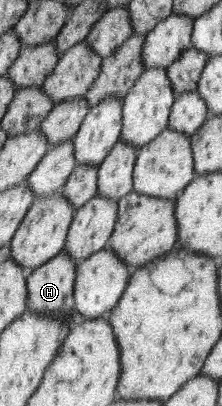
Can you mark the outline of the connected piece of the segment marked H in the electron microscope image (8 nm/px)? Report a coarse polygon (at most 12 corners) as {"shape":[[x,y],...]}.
{"shape":[[67,251],[27,278],[28,309],[70,318],[77,265]]}

